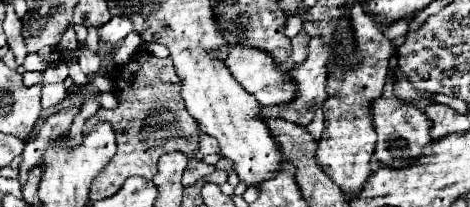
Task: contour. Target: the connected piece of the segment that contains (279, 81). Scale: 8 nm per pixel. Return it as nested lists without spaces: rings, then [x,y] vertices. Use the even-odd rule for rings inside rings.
[[[232,47],[224,65],[260,105],[284,105],[296,95],[294,85],[286,81],[286,73],[282,73],[282,69],[274,65],[272,57],[260,49]]]

